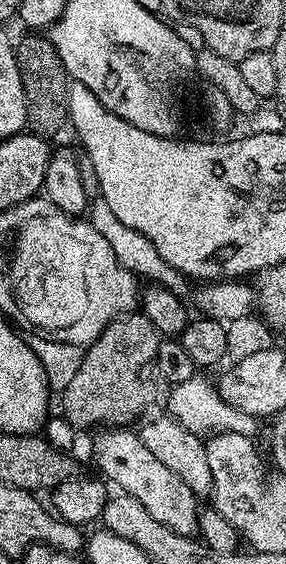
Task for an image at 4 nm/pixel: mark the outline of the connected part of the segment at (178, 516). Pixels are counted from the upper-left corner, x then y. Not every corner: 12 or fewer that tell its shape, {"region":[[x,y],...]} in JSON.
{"region":[[136,430],[94,435],[97,467],[176,534],[196,532],[199,497]]}

